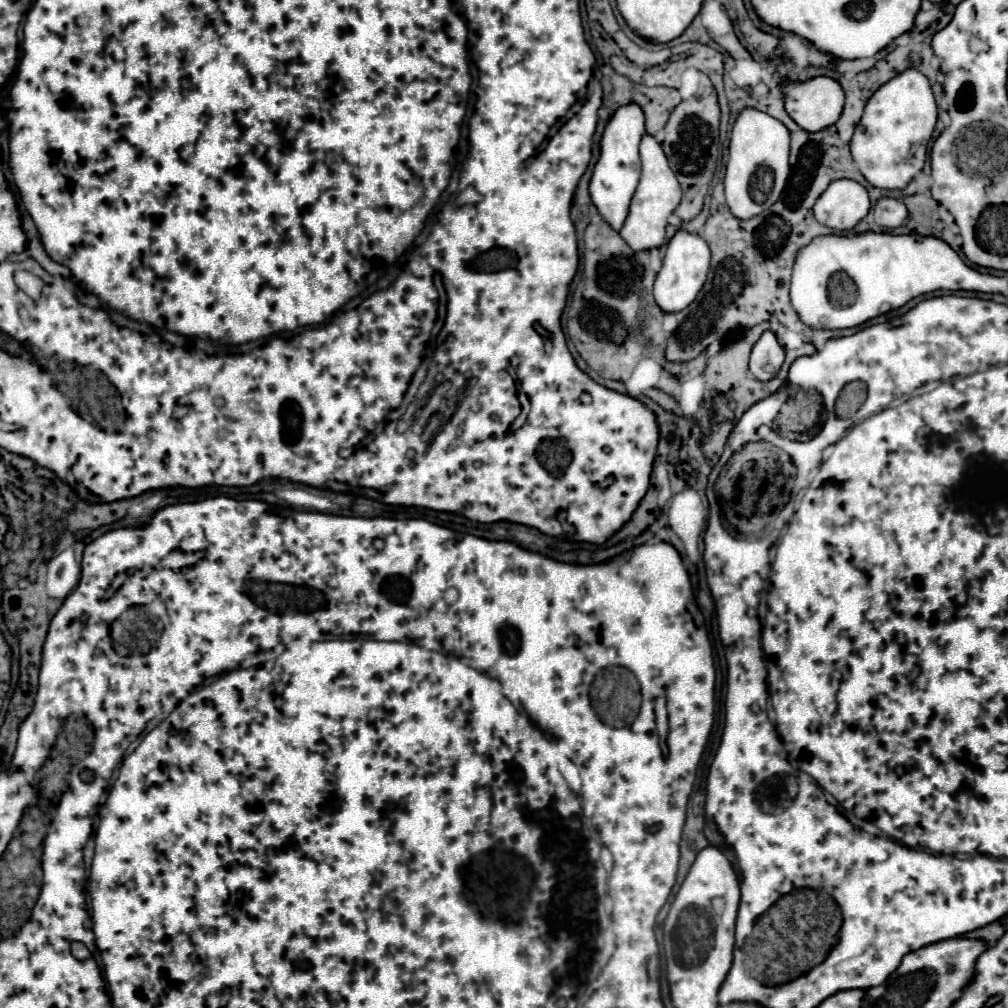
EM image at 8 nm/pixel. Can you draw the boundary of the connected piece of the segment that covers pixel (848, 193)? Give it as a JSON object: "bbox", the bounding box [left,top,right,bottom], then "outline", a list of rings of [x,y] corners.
{"bbox":[814,180,870,230],"outline":[[[836,180],[814,204],[814,216],[832,230],[852,230],[870,210],[864,186],[854,180]]]}

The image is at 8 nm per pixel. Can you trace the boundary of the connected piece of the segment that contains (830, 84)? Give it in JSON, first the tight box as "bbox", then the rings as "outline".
{"bbox":[782,76,844,132],"outline":[[[818,76],[802,84],[786,82],[782,90],[790,118],[808,132],[826,130],[842,114],[844,92],[832,78]]]}

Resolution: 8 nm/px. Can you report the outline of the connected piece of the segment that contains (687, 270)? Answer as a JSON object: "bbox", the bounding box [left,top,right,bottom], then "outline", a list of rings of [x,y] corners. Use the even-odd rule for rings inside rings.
{"bbox":[654,230,710,312],"outline":[[[678,230],[674,234],[674,238],[668,242],[666,256],[662,262],[662,270],[658,272],[656,282],[654,282],[654,300],[660,306],[660,310],[662,312],[680,312],[686,306],[690,306],[706,282],[708,268],[710,268],[708,244],[698,234]]]}

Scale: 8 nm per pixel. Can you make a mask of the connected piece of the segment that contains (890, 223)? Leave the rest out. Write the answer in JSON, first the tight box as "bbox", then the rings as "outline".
{"bbox":[874,198,908,230],"outline":[[[882,198],[874,206],[874,220],[884,230],[894,230],[908,222],[908,208],[902,200],[896,198]]]}

